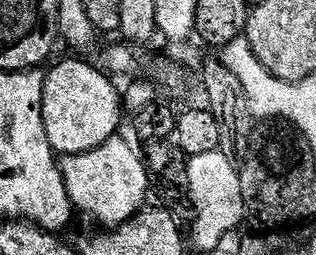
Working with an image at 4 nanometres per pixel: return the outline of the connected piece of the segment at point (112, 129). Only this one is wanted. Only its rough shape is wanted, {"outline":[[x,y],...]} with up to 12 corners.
{"outline":[[84,60],[47,69],[42,118],[53,152],[117,135],[122,96]]}

